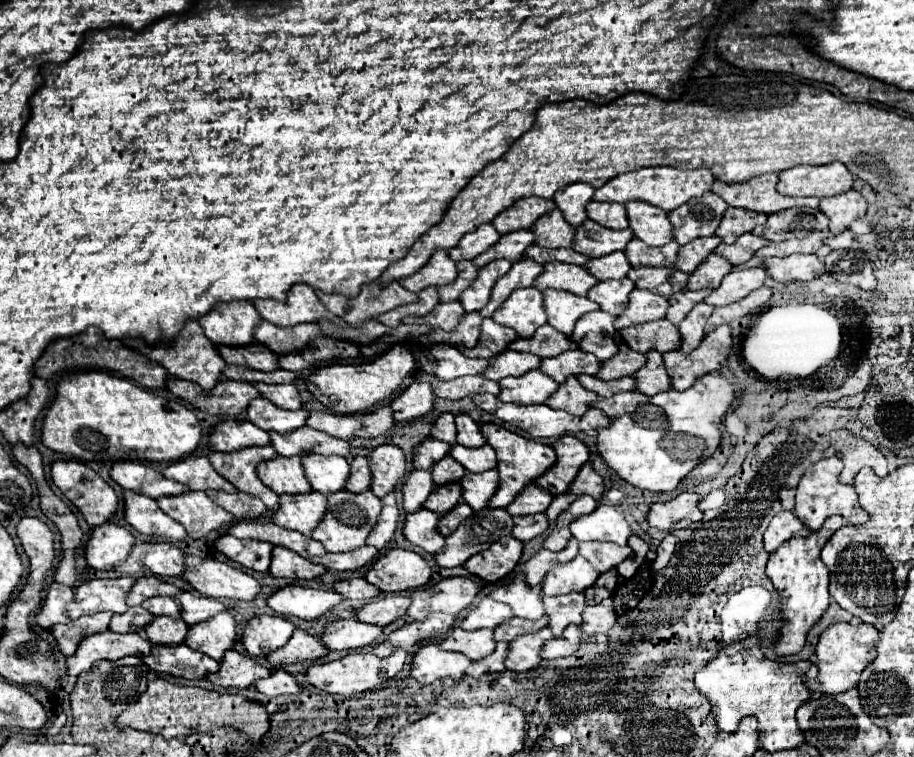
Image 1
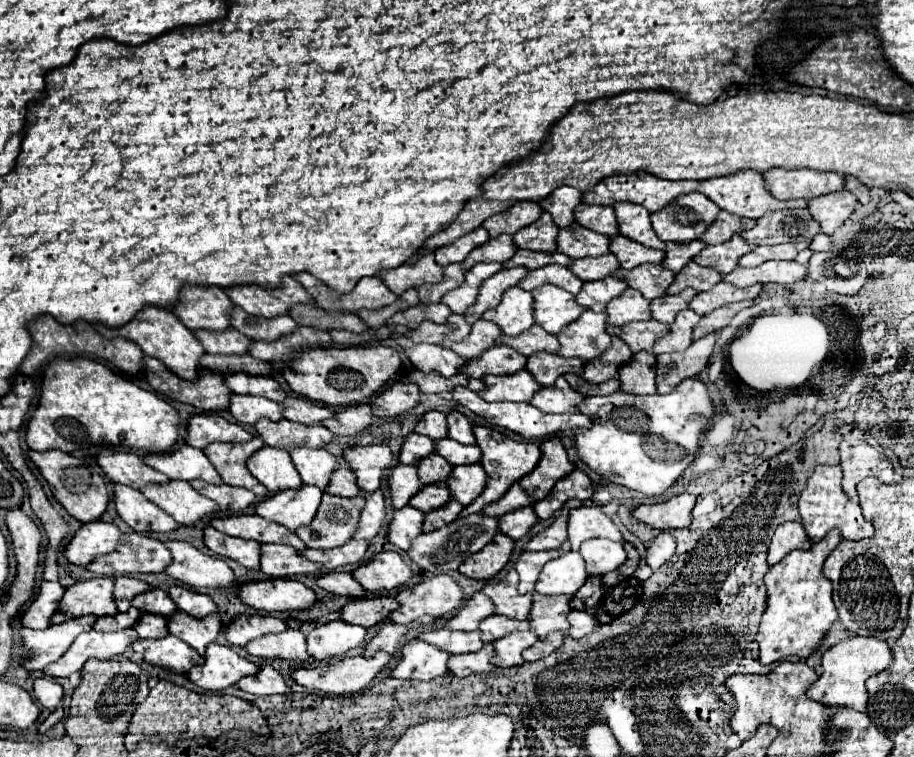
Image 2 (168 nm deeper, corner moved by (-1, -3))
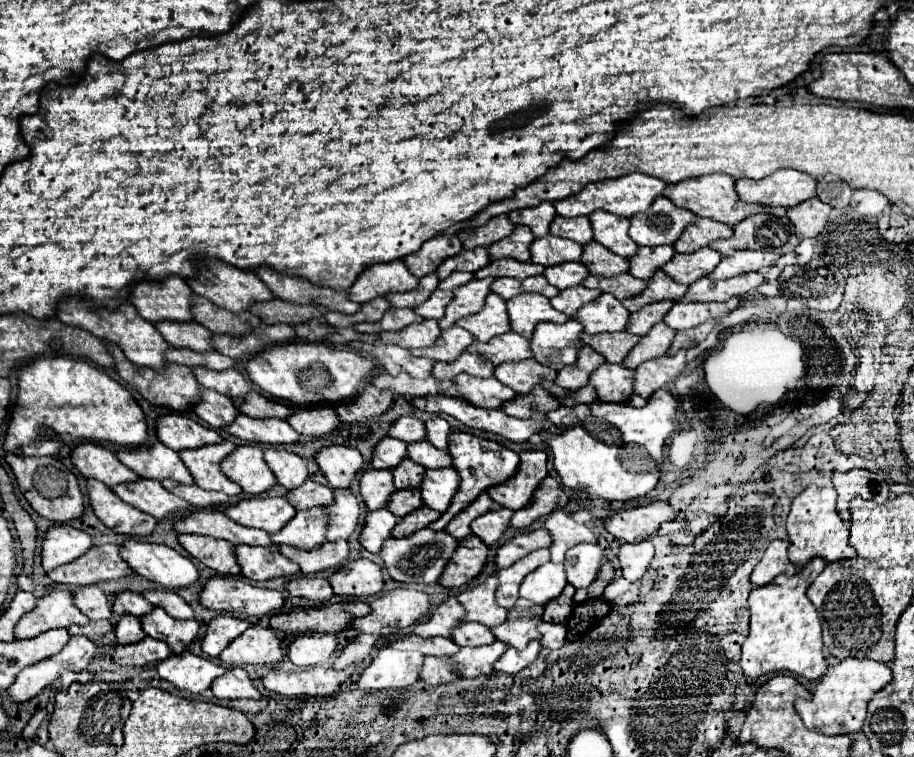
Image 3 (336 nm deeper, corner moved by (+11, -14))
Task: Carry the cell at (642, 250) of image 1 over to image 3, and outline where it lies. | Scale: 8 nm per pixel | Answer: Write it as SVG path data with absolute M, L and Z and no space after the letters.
M597 241L585 245L581 263L591 271L591 275L601 275L601 277L615 277L629 271L629 259L615 255Z

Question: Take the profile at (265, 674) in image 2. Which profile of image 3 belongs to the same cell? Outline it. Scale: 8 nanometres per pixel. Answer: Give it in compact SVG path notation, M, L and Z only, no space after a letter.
M235 667L227 671L227 675L215 679L211 691L217 699L261 699L261 693L255 689L247 671L241 667Z

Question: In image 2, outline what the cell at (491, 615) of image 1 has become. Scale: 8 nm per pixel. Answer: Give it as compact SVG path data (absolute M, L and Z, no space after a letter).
M475 592L463 608L459 608L459 612L445 624L449 630L463 630L463 632L471 632L477 630L479 622L487 616L495 614L495 606L493 602L483 596L483 592Z

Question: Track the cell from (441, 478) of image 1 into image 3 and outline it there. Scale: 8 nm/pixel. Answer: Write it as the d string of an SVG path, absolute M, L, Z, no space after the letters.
M405 459L403 465L393 469L393 475L395 475L395 487L397 489L419 489L423 475L425 475L425 469L419 463Z

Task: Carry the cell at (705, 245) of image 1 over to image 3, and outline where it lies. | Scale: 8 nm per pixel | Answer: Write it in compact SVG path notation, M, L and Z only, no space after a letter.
M641 247L639 255L629 259L629 263L631 263L631 271L629 273L639 277L639 279L649 281L653 277L653 273L663 267L663 263L673 259L673 255L675 255L673 247L655 247L655 249Z

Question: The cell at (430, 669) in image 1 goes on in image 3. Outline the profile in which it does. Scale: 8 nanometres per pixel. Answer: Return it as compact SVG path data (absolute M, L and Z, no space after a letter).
M385 647L375 655L371 665L365 667L357 687L363 691L377 691L377 689L389 689L389 687L403 689L403 687L409 687L421 679L419 677L421 667L423 667L423 655L419 651L397 651L393 647Z

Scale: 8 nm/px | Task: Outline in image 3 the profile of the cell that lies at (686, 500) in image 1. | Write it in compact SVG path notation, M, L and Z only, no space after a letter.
M653 501L645 507L625 509L605 519L607 531L625 543L639 543L659 531L667 521L675 519L675 511L665 501Z

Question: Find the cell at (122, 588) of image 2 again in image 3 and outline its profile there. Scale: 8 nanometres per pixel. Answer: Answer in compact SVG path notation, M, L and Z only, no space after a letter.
M87 585L87 587L77 587L73 591L77 607L91 619L111 619L111 607L113 607L113 597L107 595L103 589L97 585Z

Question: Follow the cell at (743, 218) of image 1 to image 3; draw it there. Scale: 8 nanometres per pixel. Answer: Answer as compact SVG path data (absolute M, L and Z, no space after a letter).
M697 219L687 231L683 231L683 239L675 243L677 253L695 253L701 247L709 247L713 241L729 239L733 235L733 229L729 225L723 225L719 221L711 219Z

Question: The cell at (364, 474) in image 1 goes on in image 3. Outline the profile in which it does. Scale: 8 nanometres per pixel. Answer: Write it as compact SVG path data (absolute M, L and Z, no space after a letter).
M307 479L307 483L303 483L303 487L297 487L295 491L287 493L287 497L291 499L291 503L295 503L297 509L311 509L317 505L331 505L335 501L333 489L319 485L311 479Z

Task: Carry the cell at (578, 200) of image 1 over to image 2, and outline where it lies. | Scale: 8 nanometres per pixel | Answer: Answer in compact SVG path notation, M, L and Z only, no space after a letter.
M561 186L539 202L539 206L553 216L553 222L559 228L567 228L569 224L573 224L573 210L577 204L581 204L581 192L571 186Z

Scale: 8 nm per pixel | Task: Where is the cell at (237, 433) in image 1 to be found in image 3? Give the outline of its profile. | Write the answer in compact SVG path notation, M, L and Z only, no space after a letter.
M169 413L163 415L157 421L157 435L163 445L167 445L173 451L203 447L211 443L221 443L223 437L211 427L205 427L181 413Z

